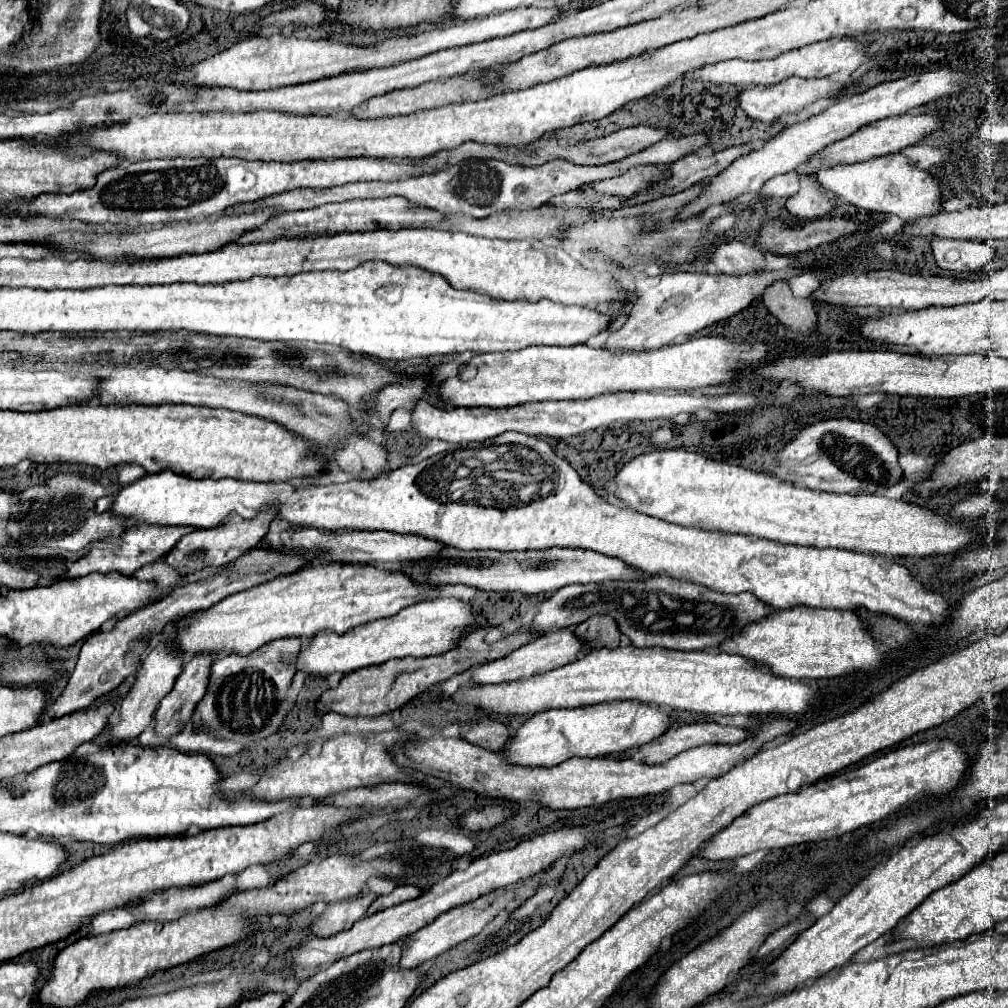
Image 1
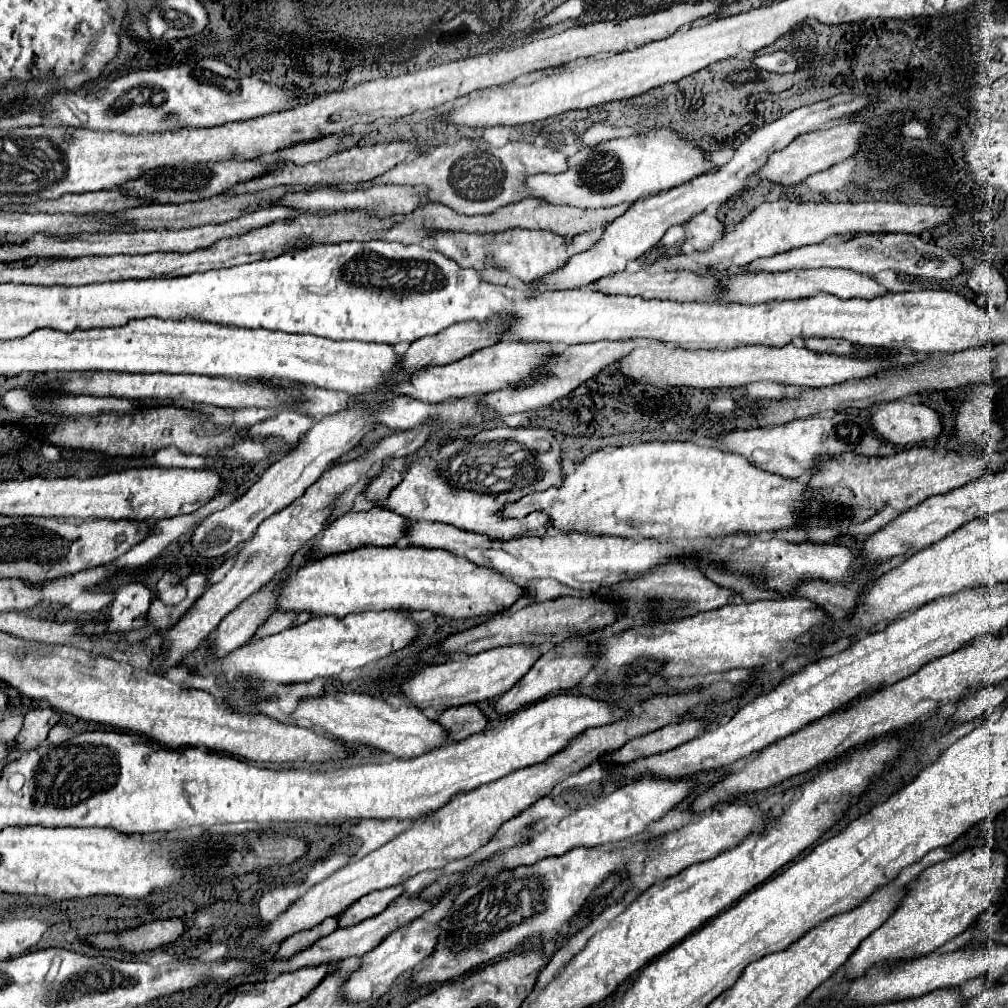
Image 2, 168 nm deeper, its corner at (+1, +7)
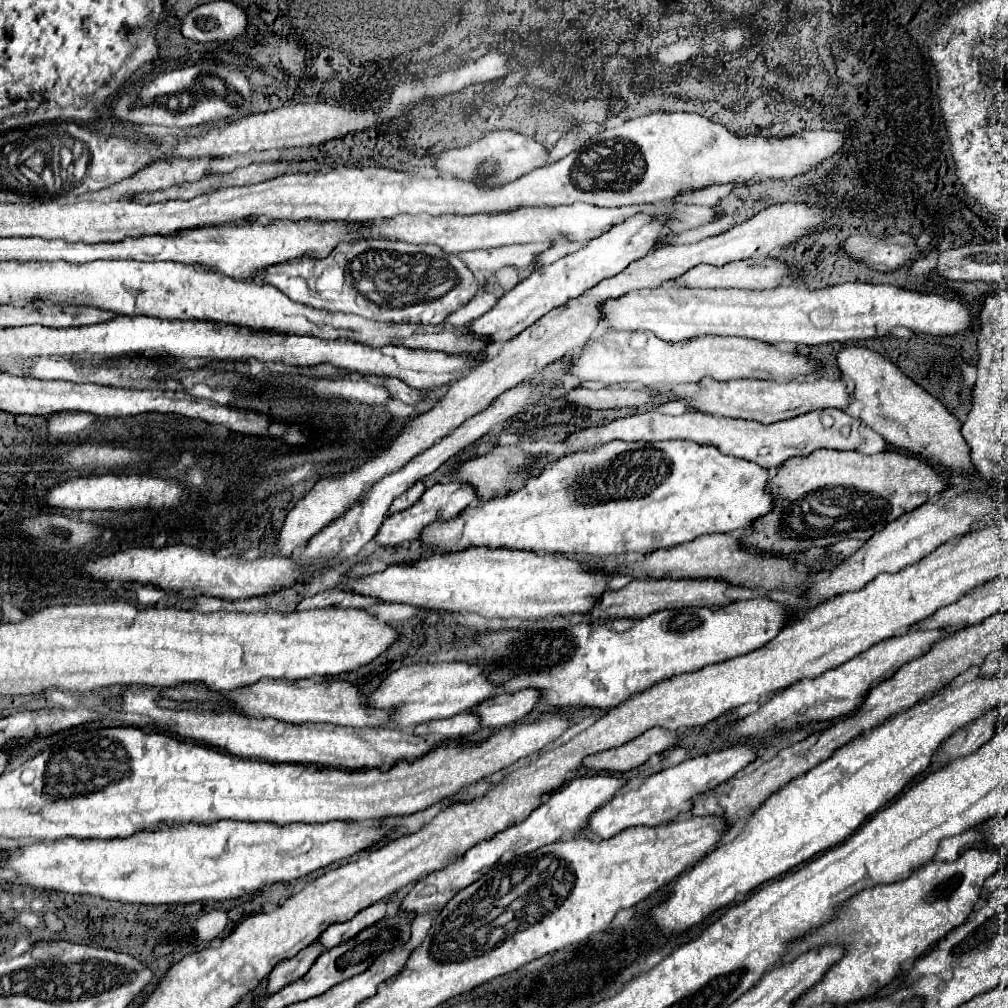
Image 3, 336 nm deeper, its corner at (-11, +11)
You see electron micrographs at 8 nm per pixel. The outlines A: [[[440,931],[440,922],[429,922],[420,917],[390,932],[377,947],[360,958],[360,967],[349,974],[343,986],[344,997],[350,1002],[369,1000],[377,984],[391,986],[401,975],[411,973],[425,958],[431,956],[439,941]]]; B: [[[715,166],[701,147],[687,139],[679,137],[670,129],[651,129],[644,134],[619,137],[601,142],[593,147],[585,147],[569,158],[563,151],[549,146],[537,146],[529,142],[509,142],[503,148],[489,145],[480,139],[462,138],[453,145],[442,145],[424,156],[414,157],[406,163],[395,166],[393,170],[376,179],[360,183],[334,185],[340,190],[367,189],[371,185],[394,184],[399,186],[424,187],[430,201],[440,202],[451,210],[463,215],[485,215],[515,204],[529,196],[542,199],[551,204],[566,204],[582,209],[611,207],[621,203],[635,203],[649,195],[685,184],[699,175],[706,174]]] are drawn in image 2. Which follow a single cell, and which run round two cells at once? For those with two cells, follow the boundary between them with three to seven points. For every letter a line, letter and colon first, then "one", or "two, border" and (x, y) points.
A: one
B: two, border (570, 158), (565, 171), (530, 174), (525, 180), (529, 195)

